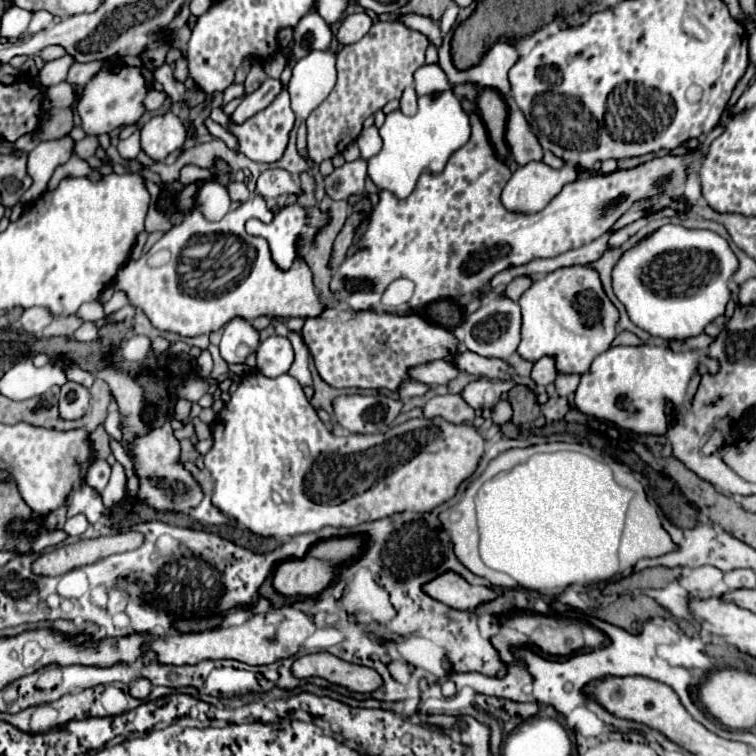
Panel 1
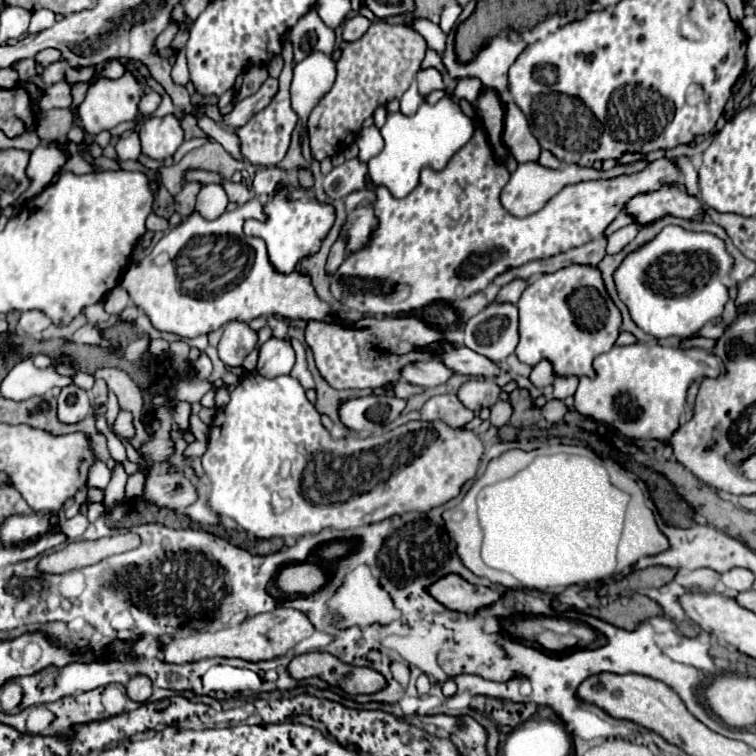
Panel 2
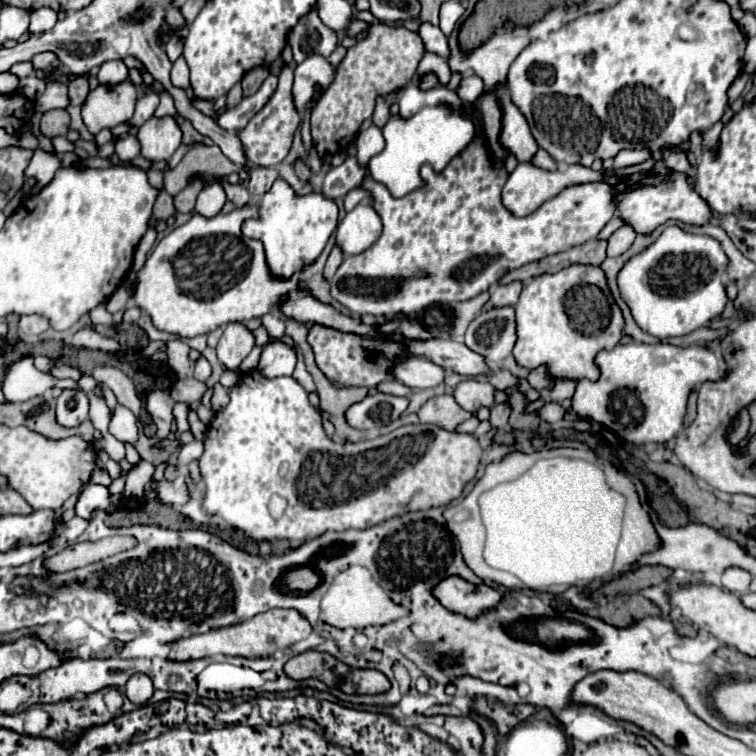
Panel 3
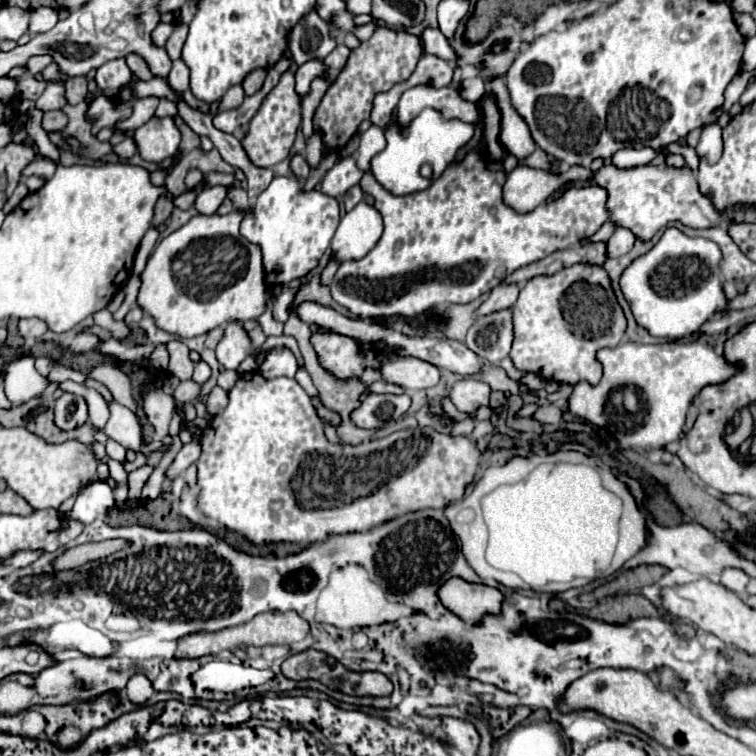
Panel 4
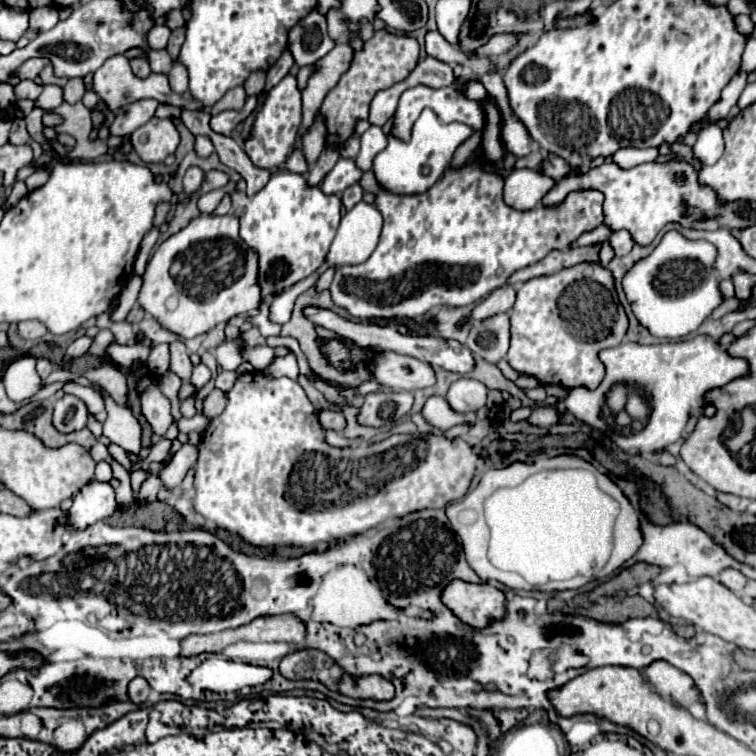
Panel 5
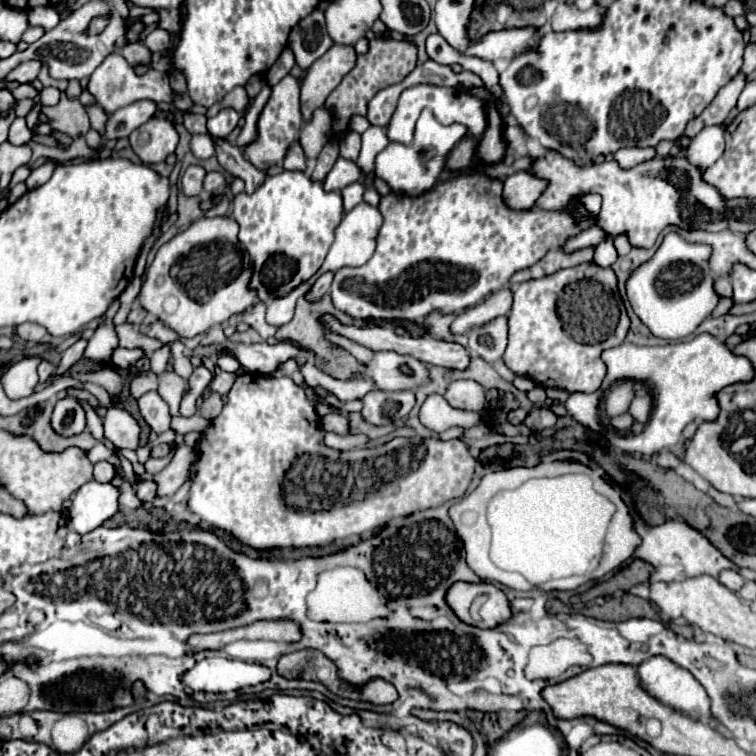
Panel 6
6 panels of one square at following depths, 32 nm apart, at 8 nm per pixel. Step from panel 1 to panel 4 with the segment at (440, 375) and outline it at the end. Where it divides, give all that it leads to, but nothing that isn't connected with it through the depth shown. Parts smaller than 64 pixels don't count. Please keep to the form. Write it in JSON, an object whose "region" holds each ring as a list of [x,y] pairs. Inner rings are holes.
{"region":[[[396,352],[384,356],[384,364],[380,366],[380,372],[384,382],[396,384],[406,392],[436,386],[440,380],[438,368],[432,366],[430,362],[412,356],[402,356]]]}

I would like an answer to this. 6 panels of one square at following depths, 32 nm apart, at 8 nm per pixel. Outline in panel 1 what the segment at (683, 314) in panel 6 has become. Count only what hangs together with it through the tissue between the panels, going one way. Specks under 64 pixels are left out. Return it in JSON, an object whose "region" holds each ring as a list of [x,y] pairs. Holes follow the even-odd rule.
{"region":[[[666,224],[624,252],[614,266],[612,284],[638,328],[664,340],[686,340],[702,334],[706,324],[724,314],[730,300],[728,280],[736,268],[736,256],[716,232]]]}

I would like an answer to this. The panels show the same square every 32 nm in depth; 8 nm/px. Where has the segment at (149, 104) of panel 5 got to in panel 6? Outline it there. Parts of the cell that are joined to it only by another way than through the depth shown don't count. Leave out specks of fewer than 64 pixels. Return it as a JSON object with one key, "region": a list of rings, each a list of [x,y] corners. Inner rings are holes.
{"region":[[[140,100],[136,104],[118,108],[116,112],[108,114],[104,138],[106,140],[128,138],[132,134],[132,130],[136,130],[138,126],[148,122],[154,112],[156,112],[156,104],[152,100]]]}

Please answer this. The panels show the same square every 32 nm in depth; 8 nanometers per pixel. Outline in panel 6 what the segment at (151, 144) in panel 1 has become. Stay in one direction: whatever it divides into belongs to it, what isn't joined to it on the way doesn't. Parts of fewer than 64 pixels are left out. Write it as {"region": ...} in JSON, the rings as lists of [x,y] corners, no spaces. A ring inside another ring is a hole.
{"region":[[[152,118],[130,134],[130,146],[144,164],[164,162],[176,144],[178,132],[166,118]]]}

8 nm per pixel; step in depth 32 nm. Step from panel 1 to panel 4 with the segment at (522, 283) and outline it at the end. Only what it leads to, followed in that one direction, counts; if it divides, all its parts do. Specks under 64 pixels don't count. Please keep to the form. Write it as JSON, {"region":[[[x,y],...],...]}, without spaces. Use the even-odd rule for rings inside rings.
{"region":[[[500,284],[496,286],[488,300],[484,300],[478,310],[476,310],[476,316],[486,316],[486,314],[492,314],[492,312],[498,312],[498,310],[510,310],[518,300],[518,286],[516,284]]]}

